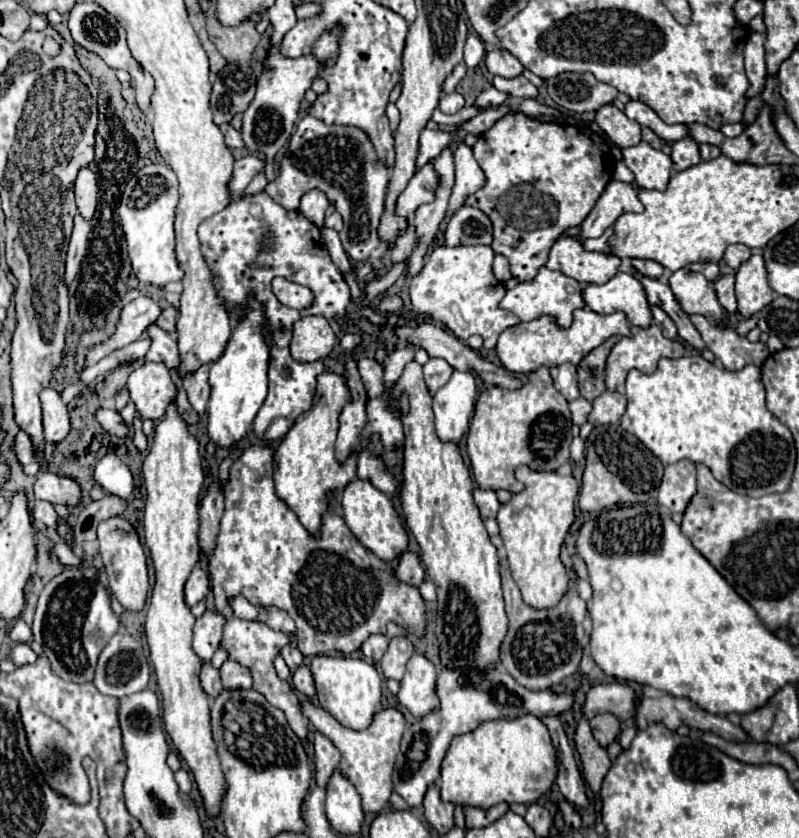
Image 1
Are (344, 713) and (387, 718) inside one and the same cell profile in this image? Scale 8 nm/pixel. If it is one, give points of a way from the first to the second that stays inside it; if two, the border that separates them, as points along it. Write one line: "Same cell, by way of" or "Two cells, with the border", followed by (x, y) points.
Two cells, with the border (318, 705), (328, 711), (340, 725), (356, 731), (363, 731), (366, 727), (369, 727), (373, 716), (381, 707)

